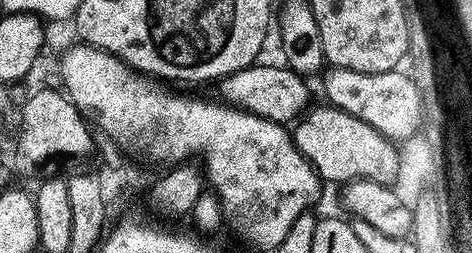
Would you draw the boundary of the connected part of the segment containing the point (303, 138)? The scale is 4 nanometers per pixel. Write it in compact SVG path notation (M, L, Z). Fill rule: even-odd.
M332 106L310 107L292 125L293 145L305 156L322 181L344 186L352 180L374 180L375 183L392 185L399 166L398 145L379 130L367 126L359 118Z

